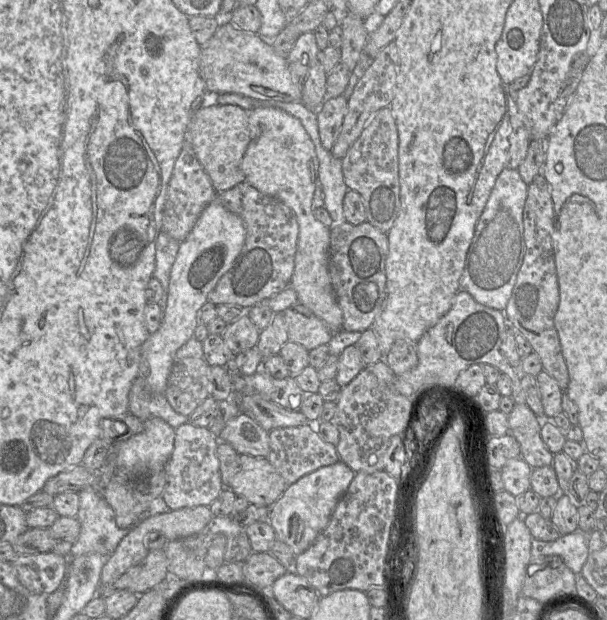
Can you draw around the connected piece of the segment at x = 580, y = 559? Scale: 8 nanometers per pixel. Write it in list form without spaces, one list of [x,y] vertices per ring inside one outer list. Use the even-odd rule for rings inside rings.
[[[577,530],[551,542],[532,538],[531,558],[551,555],[559,556],[574,574],[580,574],[588,558],[588,536]]]

